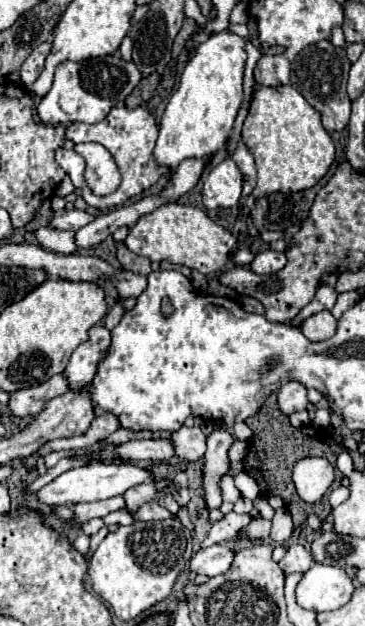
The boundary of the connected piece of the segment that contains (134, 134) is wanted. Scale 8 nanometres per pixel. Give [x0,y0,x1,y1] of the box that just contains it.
[67,106,167,208]

